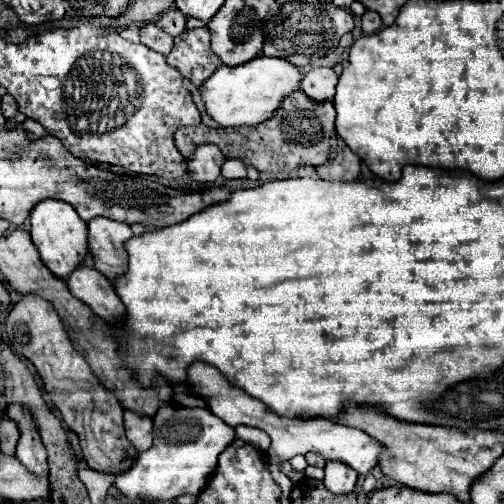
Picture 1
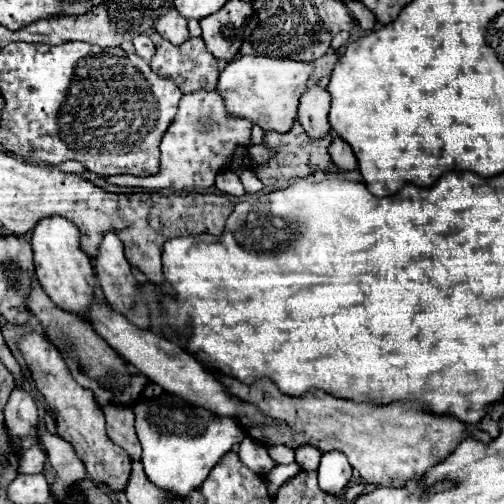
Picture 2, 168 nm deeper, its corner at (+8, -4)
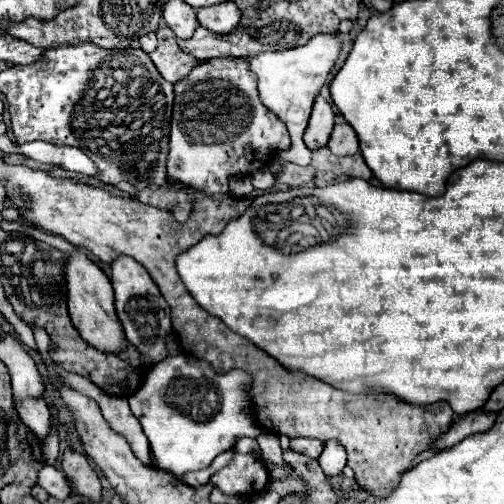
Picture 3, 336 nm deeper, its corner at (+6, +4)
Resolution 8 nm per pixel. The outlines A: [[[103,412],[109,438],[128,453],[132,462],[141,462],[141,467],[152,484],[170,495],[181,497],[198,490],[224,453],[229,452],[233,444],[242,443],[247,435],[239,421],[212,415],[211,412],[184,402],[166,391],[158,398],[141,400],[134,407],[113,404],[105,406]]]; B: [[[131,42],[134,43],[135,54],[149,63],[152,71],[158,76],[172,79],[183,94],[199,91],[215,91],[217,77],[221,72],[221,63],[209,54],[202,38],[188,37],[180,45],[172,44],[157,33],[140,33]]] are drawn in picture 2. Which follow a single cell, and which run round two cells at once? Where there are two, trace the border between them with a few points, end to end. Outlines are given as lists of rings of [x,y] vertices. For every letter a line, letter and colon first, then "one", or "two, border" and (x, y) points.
A: two, border (133, 407), (135, 433), (142, 448), (140, 454), (141, 461)
B: two, border (150, 34), (155, 51), (149, 63)

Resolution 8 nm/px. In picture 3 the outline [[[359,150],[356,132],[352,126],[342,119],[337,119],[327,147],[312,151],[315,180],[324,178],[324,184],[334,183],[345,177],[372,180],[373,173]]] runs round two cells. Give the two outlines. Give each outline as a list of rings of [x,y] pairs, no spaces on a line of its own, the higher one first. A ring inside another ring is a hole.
[[[337,119],[327,148],[335,156],[341,157],[359,153],[359,143],[352,126],[342,119]]]
[[[322,147],[313,150],[311,156],[316,181],[324,178],[324,184],[329,184],[345,177],[372,180],[373,173],[361,153],[341,157],[332,154],[327,147]]]

